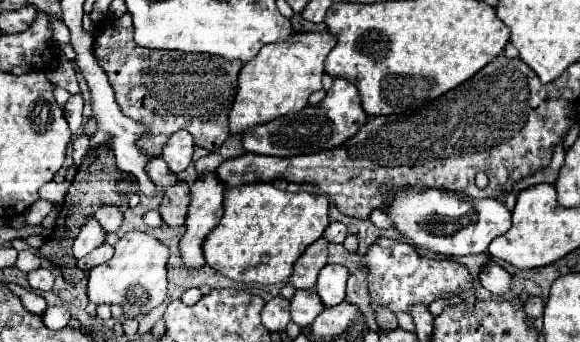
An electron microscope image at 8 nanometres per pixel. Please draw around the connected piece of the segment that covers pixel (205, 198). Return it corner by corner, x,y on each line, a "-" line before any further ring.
214,172
200,174
190,188
192,204
186,218
186,234
180,240
180,254
188,268
204,266
202,242
224,214
224,190

